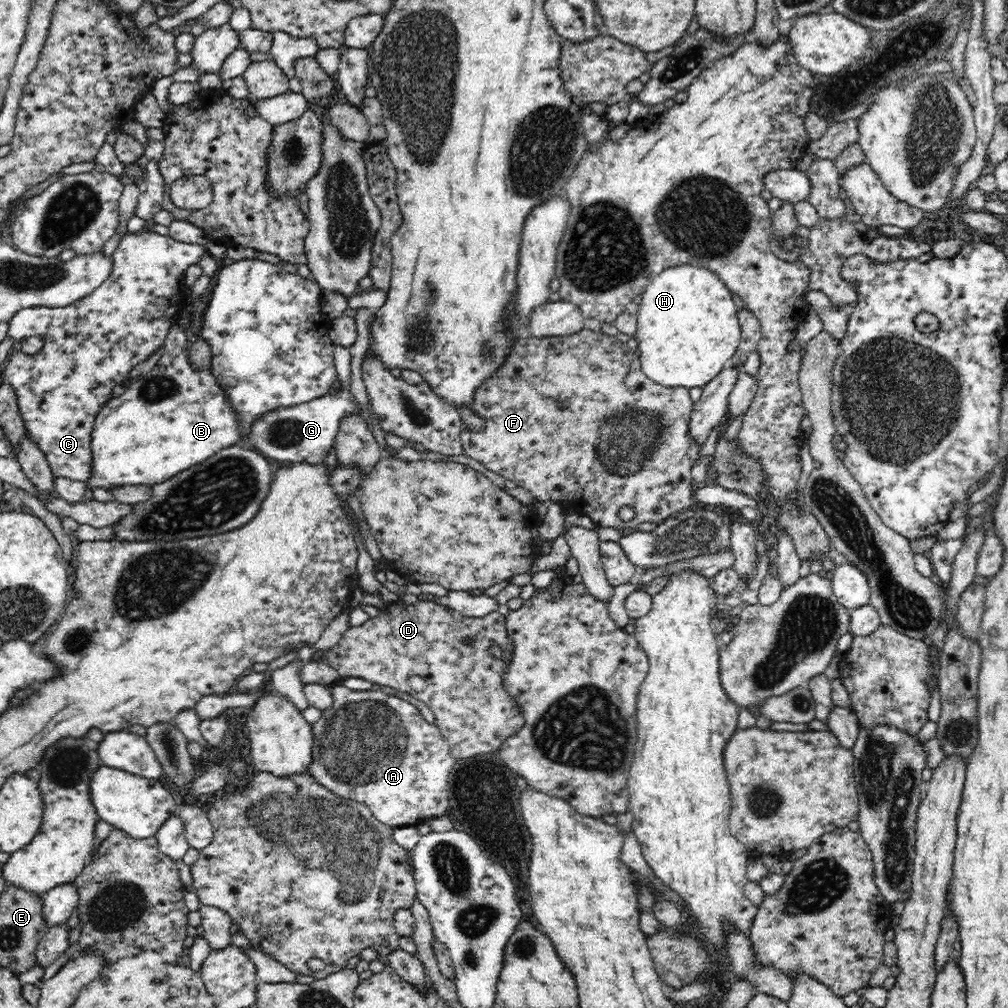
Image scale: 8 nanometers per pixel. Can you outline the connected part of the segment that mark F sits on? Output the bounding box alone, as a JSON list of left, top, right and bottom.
[461,327,704,530]

